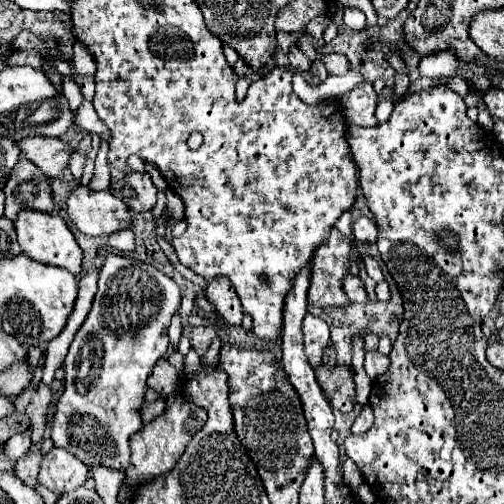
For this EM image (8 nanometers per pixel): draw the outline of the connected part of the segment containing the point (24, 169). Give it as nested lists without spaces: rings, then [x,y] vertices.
[[[22,158],[14,168],[4,186],[6,194],[6,212],[8,220],[16,220],[20,210],[38,210],[52,212],[52,190],[48,178],[32,164]]]

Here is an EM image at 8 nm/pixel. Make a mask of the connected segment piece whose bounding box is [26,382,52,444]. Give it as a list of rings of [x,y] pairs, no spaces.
[[[40,382],[36,388],[36,394],[32,396],[30,404],[26,406],[26,414],[32,420],[32,444],[40,444],[44,438],[44,430],[46,430],[44,416],[46,416],[50,398],[52,398],[52,390],[44,382]]]

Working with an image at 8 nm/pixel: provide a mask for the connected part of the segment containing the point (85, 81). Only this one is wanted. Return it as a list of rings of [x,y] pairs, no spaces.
[[[76,76],[74,80],[76,80],[76,84],[80,86],[84,98],[86,98],[88,102],[92,102],[92,100],[94,100],[94,80],[92,80],[90,76]]]

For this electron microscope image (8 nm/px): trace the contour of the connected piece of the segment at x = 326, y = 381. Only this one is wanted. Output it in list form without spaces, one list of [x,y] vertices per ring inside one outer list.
[[[322,362],[318,366],[316,380],[320,388],[326,392],[330,404],[338,408],[340,412],[348,414],[356,406],[356,394],[354,394],[354,370],[348,364],[328,364]]]

